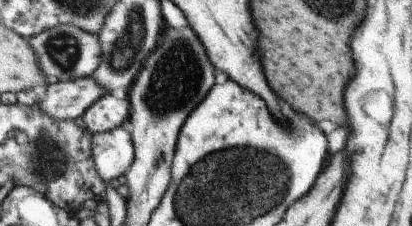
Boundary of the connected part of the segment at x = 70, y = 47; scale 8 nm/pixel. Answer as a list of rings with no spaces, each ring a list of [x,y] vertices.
[[[60,25],[58,28],[48,29],[37,36],[28,38],[30,45],[38,53],[42,71],[49,78],[49,83],[66,82],[80,77],[90,77],[102,63],[102,41],[99,35],[88,33],[74,25]]]

